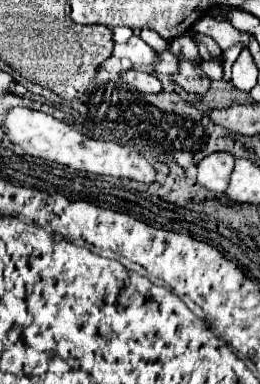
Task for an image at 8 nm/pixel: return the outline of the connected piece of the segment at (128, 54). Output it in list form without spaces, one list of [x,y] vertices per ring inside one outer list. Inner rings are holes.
[[[133,35],[127,43],[123,43],[123,45],[115,45],[115,49],[113,49],[113,55],[115,57],[119,57],[119,59],[129,59],[131,63],[133,63],[133,67],[135,69],[141,69],[141,71],[145,71],[145,73],[149,73],[151,69],[155,69],[155,65],[159,65],[159,61],[161,61],[161,57],[159,57],[159,53],[155,51],[155,49],[151,49],[141,37],[137,37],[137,35]]]

